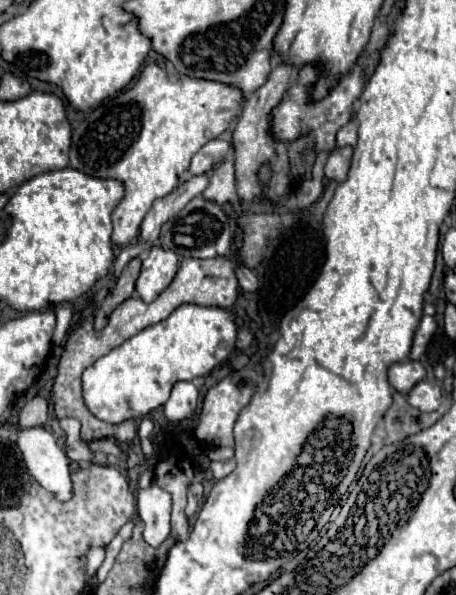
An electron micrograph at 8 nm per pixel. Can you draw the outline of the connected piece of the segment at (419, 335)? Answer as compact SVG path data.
M422 316L422 322L420 322L420 326L418 326L416 334L414 334L414 344L412 344L412 352L410 352L412 360L418 360L424 354L434 330L436 330L434 318L432 316Z

